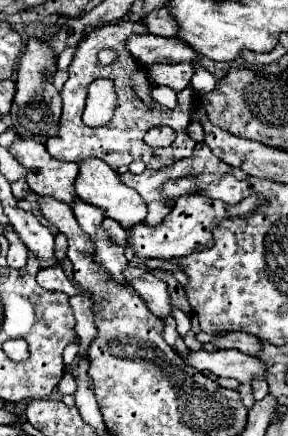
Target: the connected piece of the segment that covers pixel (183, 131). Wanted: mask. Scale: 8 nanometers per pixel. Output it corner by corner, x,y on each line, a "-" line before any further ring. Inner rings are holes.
132,20
120,22
120,24
106,24
100,28
94,28
88,32
88,36
78,44
74,58
68,66
68,80
62,88
62,124
60,132
56,138
46,142
48,152
56,160
68,160
68,162
82,162
86,158
100,158
104,160
112,170
118,170
120,166
128,166
134,160
142,160
146,168
160,170
168,164
174,164
182,158
192,156
196,142
188,134
188,124
192,122
192,112
198,108
198,96
192,90
192,86
186,86
184,90
178,92
178,104
176,108
166,108
158,104
152,98
152,80
148,76
146,66
142,66
126,48
126,40
132,34
150,34
148,26
-
102,48
112,48
118,52
118,60
114,66
100,66
96,54
-
96,78
110,78
116,84
116,94
118,94
118,106
114,118
100,126
100,128
90,128
82,122
82,110
84,110
84,100
86,100
86,88
96,80
-
154,126
172,126
176,130
176,140
168,148
150,148
144,144
144,134
154,128

